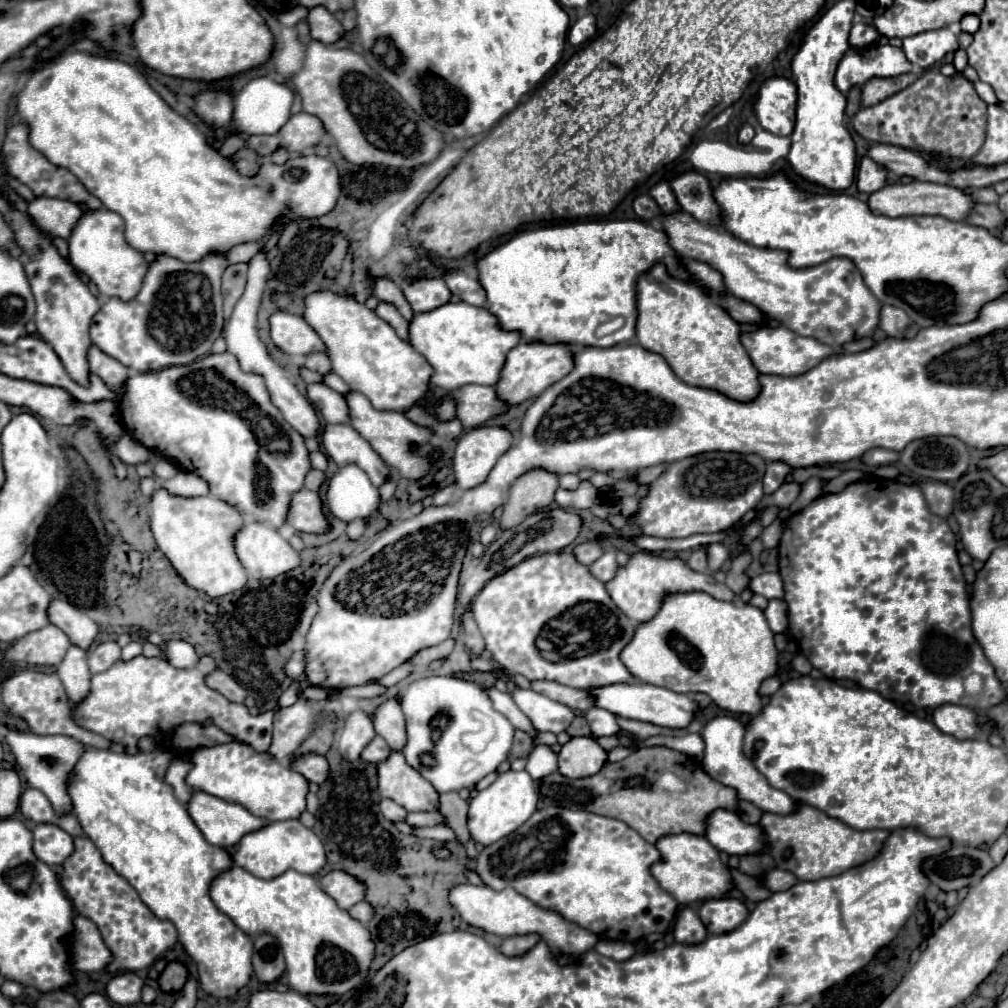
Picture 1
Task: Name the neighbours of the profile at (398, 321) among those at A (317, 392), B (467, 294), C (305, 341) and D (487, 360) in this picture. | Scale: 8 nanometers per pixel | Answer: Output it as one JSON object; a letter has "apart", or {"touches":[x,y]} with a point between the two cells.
{"A":"apart","B":"apart","C":"apart","D":{"touches":[407,331]}}

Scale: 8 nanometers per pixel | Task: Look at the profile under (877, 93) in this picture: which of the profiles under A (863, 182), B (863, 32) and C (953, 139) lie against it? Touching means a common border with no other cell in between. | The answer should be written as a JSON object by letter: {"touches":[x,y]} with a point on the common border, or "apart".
{"A":"apart","B":"apart","C":{"touches":[892,94]}}

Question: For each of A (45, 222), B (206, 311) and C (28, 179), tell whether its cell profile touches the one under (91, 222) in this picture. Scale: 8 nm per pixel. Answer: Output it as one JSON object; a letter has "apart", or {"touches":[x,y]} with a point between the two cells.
{"A":{"touches":[74,224]},"B":{"touches":[135,294]},"C":{"touches":[94,208]}}

